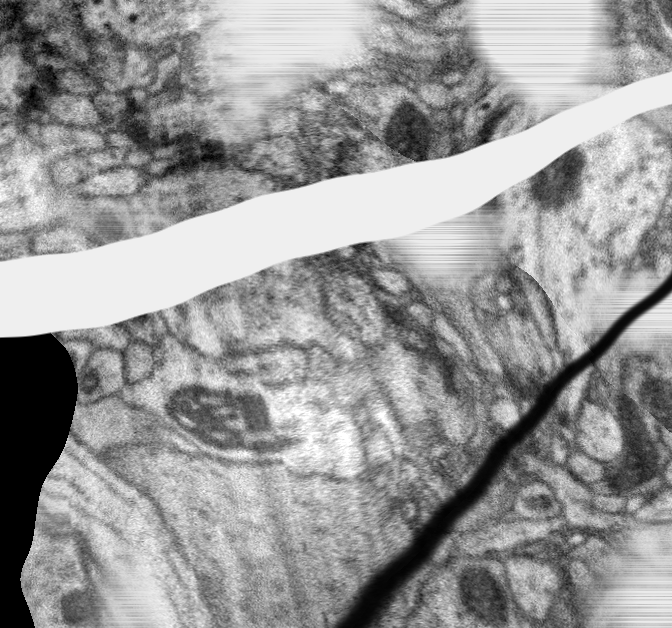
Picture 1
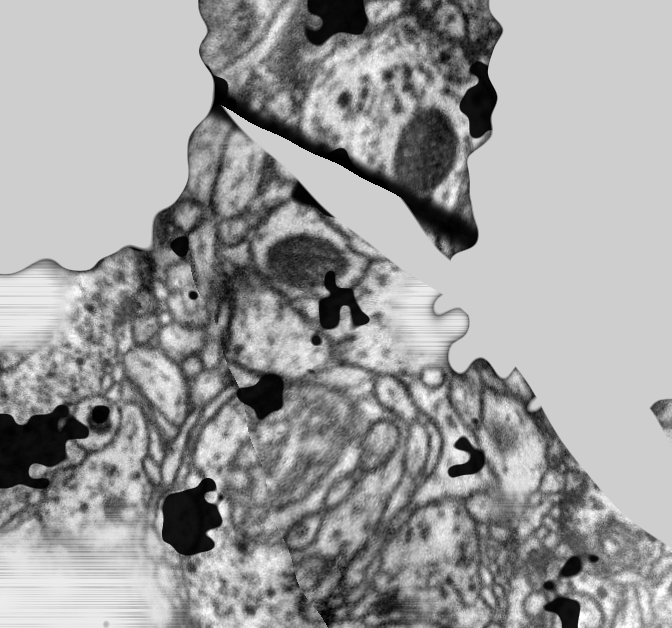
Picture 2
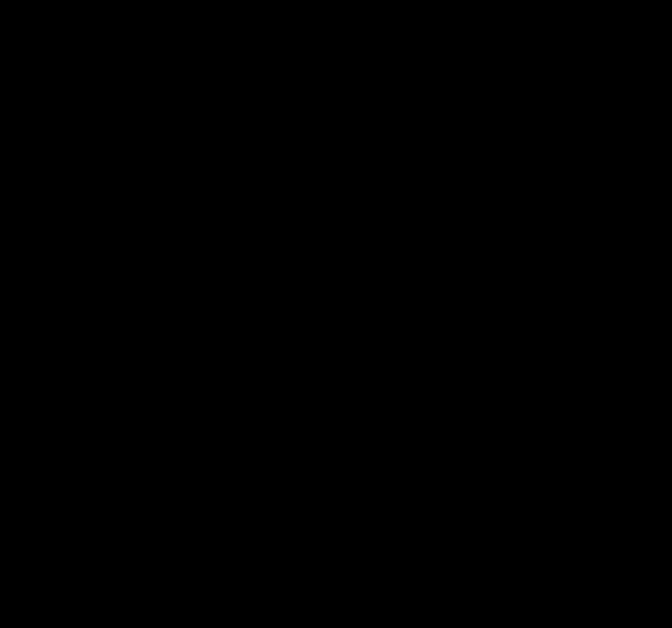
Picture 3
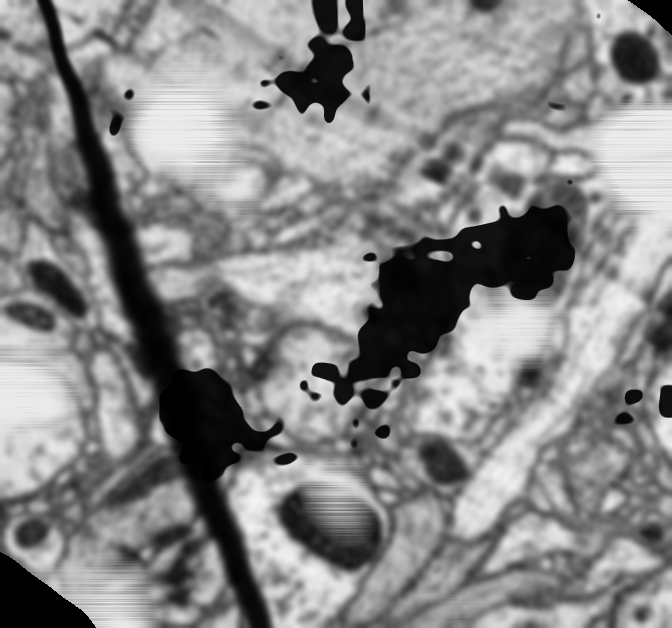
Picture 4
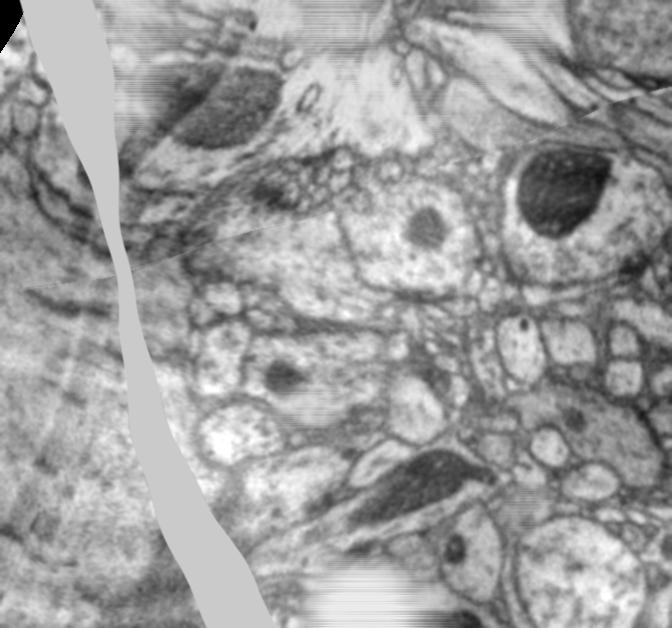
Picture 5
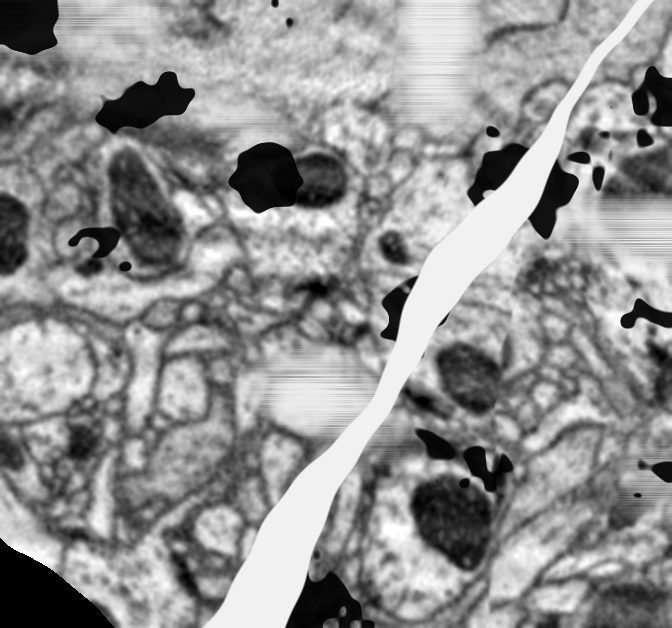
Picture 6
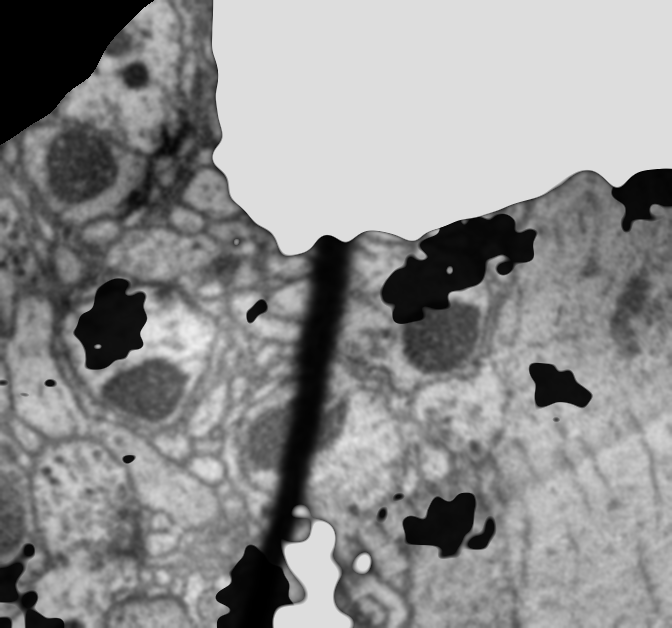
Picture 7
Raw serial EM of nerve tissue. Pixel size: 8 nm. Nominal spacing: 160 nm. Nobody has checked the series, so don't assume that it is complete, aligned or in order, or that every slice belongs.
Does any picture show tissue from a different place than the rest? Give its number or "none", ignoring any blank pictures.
2

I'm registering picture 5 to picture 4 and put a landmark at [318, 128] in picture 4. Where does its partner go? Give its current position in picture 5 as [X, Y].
[151, 321]

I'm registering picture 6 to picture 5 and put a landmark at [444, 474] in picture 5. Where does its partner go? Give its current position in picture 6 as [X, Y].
[160, 264]

